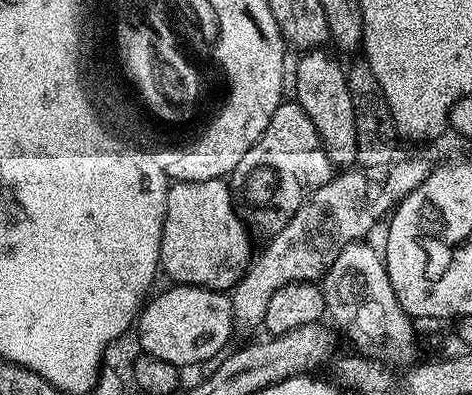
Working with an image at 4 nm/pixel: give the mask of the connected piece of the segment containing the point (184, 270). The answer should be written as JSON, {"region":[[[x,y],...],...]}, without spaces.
{"region":[[[226,180],[168,184],[159,264],[162,272],[172,277],[170,280],[174,284],[220,291],[234,289],[253,260],[250,236],[252,234],[237,212],[236,198]]]}

